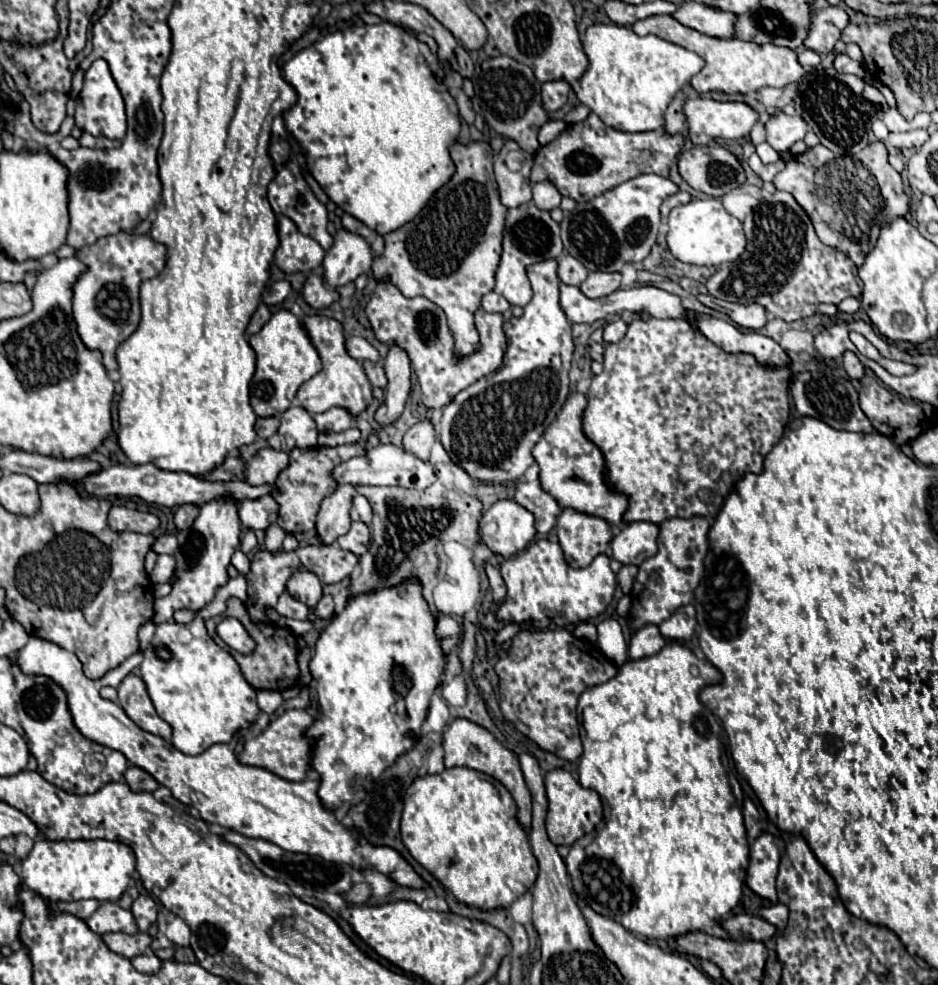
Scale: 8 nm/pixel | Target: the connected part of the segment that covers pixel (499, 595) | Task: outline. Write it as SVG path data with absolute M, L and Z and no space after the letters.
M484 562L484 572L488 574L488 580L490 580L490 586L492 586L492 592L494 592L494 602L502 602L504 596L506 596L506 588L504 588L500 572L488 562Z

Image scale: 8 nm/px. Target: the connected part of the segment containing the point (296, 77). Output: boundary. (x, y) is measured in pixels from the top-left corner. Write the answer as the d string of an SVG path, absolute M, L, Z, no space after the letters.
M380 22L376 26L354 26L354 28L329 33L320 38L318 42L314 42L310 48L298 52L290 62L284 64L282 72L284 72L284 80L298 94L296 104L284 112L284 124L286 124L288 134L302 144L302 148L306 152L308 168L310 168L314 180L320 184L320 188L328 194L328 198L332 202L336 202L344 212L348 212L354 218L358 218L360 222L364 222L370 230L376 230L378 234L384 236L384 234L404 226L424 208L424 204L430 200L430 196L440 186L444 186L450 180L450 176L454 174L454 162L450 160L448 146L452 142L456 142L458 134L460 134L458 106L456 106L454 98L448 94L448 90L444 88L444 70L438 64L438 58L430 52L430 48L426 44L418 42L414 36L410 36L400 26L394 26L390 22Z

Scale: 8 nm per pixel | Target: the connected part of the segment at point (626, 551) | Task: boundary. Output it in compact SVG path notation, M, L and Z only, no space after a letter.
M632 522L616 532L612 538L612 558L620 564L640 566L646 558L656 554L658 526L650 522Z

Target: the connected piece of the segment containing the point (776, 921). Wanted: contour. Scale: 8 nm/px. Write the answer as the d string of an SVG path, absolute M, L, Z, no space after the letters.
M772 904L772 906L768 906L768 908L762 908L760 914L762 914L764 920L768 920L770 924L774 924L774 926L778 928L778 932L780 932L780 930L784 930L786 924L788 924L788 914L790 914L790 910L786 910L784 904Z

